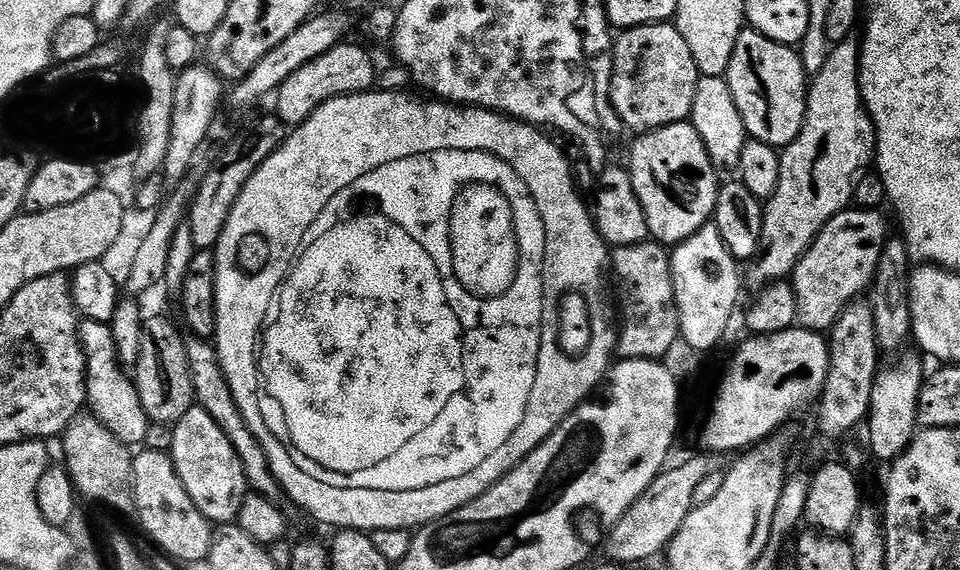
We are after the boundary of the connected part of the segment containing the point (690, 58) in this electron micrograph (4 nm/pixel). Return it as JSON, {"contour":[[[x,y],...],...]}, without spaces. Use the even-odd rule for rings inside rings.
{"contour":[[[664,22],[664,30],[658,32],[648,32],[648,44],[650,46],[644,52],[644,68],[642,68],[642,78],[638,88],[652,88],[656,84],[656,110],[640,110],[640,114],[626,114],[628,120],[623,127],[628,130],[636,131],[636,134],[647,134],[660,128],[666,128],[671,124],[683,124],[691,117],[692,107],[694,106],[694,96],[698,90],[700,81],[700,71],[694,62],[694,54],[690,54],[690,46],[686,46],[686,38],[676,29],[675,23]],[[664,72],[664,74],[662,74]],[[648,82],[648,86],[646,86]]]}

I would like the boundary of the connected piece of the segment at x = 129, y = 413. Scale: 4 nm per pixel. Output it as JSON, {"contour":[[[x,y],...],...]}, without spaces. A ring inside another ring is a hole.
{"contour":[[[84,320],[80,325],[80,345],[84,348],[84,357],[88,363],[88,399],[87,407],[91,415],[110,430],[123,444],[129,446],[143,445],[150,425],[148,415],[142,408],[136,382],[126,371],[116,349],[116,339],[111,327],[102,322]]]}

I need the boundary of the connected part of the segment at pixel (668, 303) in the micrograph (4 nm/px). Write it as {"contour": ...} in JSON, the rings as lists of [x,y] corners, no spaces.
{"contour":[[[645,242],[636,245],[626,245],[617,247],[610,256],[611,271],[616,271],[616,280],[620,283],[620,304],[618,300],[618,312],[622,317],[622,323],[618,328],[618,352],[623,359],[626,360],[660,360],[671,350],[680,340],[680,315],[678,314],[678,306],[676,305],[676,295],[674,294],[674,278],[672,277],[672,258],[669,249],[663,244],[655,242]]]}

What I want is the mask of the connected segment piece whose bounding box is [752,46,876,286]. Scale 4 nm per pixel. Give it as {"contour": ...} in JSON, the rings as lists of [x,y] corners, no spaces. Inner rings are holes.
{"contour":[[[844,46],[837,47],[829,55],[828,63],[815,73],[808,89],[804,129],[794,143],[783,149],[780,184],[764,209],[760,239],[762,251],[752,272],[757,285],[791,277],[797,262],[820,237],[822,229],[841,215],[847,204],[853,203],[857,179],[865,171],[863,168],[873,163],[876,127],[864,109],[857,53],[846,49]]]}

